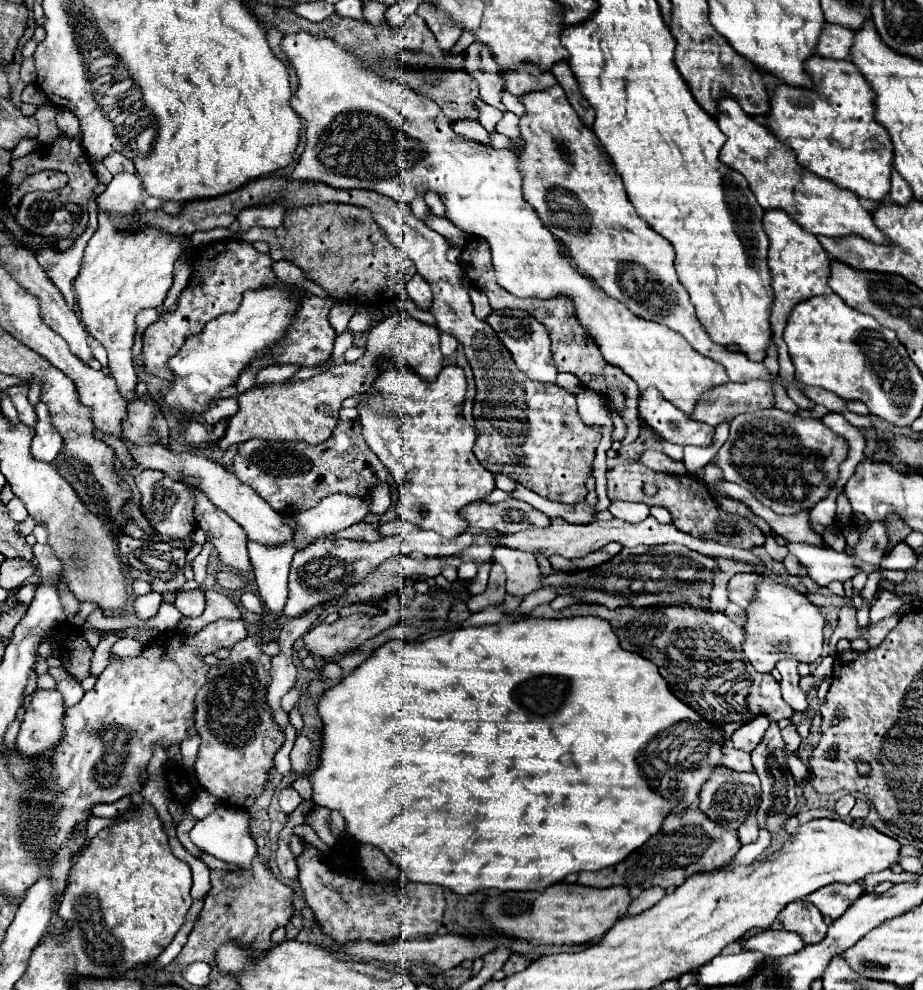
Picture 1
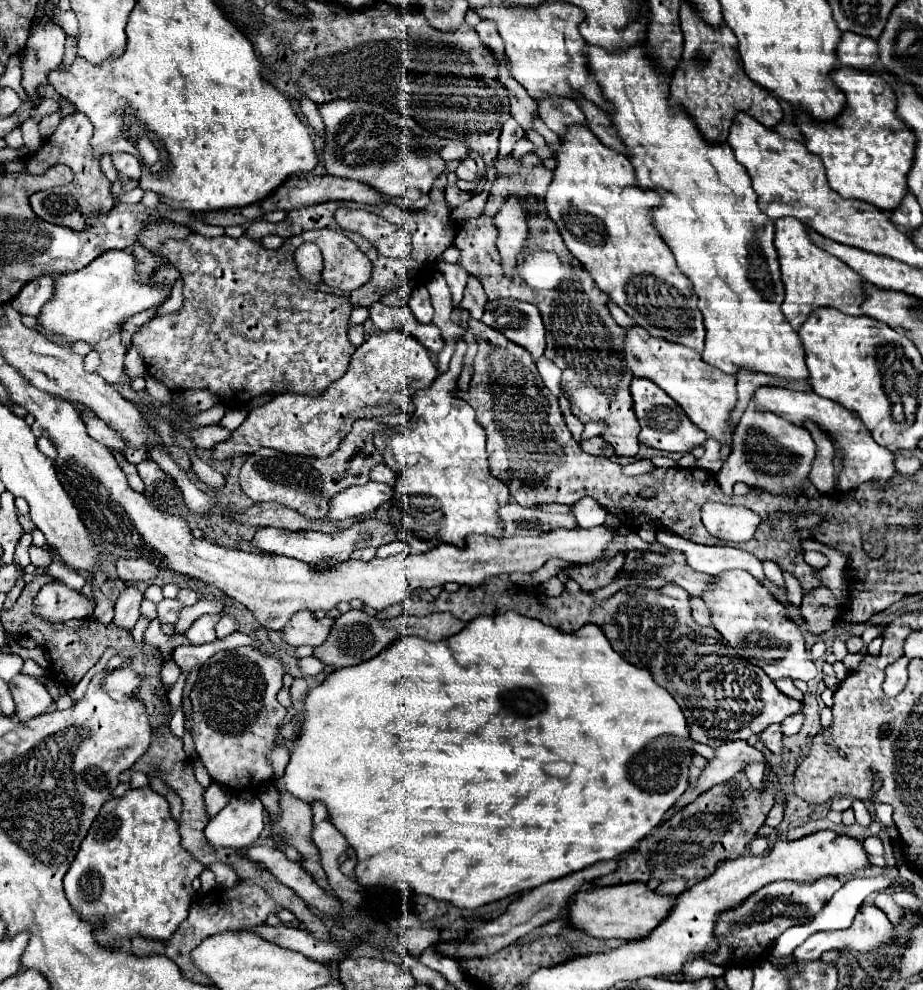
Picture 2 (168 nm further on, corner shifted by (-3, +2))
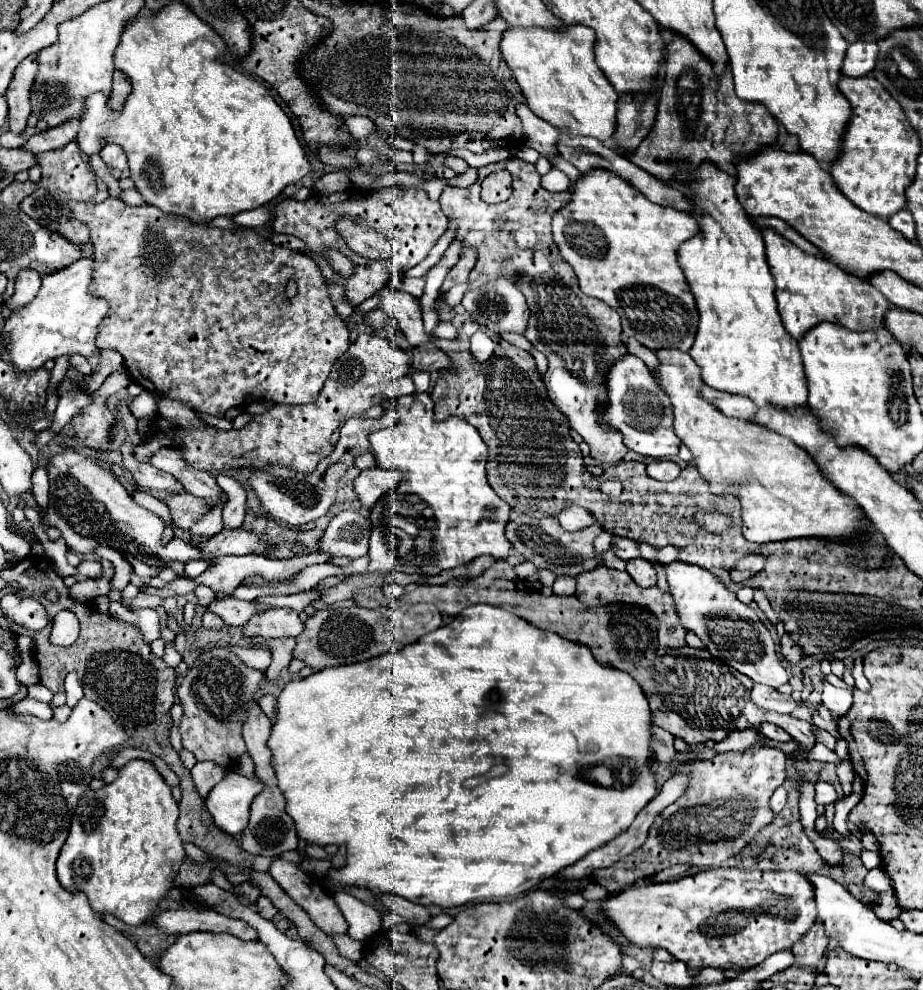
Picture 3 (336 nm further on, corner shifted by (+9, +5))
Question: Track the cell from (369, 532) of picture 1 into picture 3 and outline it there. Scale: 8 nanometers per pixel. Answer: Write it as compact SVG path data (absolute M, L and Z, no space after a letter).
M178 493L170 499L166 499L166 505L172 513L172 521L180 529L190 529L198 519L202 519L206 513L210 513L208 501L202 497L194 497L190 493Z

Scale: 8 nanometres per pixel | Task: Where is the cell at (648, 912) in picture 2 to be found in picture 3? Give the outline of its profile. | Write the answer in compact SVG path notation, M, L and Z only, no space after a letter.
M734 867L708 869L696 875L686 875L670 883L650 883L642 887L628 887L612 893L600 901L604 917L638 947L662 947L676 959L684 961L688 969L716 967L742 971L762 963L768 955L792 947L816 921L814 885L806 875L794 871L746 871Z

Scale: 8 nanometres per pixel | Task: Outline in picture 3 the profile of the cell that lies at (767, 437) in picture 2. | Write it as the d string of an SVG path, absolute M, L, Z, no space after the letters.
M704 385L702 395L706 395L706 399L710 399L710 403L714 403L714 407L718 407L724 415L738 417L744 421L750 421L756 415L756 403L752 399L748 399L746 395L716 391L708 385Z

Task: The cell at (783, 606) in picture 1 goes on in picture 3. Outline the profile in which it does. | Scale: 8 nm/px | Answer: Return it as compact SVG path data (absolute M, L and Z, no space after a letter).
M684 561L668 563L666 577L684 629L692 629L694 633L698 633L710 655L722 659L756 683L780 687L790 681L790 675L784 669L778 651L766 649L766 625L758 619L756 611L750 609L750 605L744 605L736 597L736 593L732 593L722 583L722 579L698 565Z

